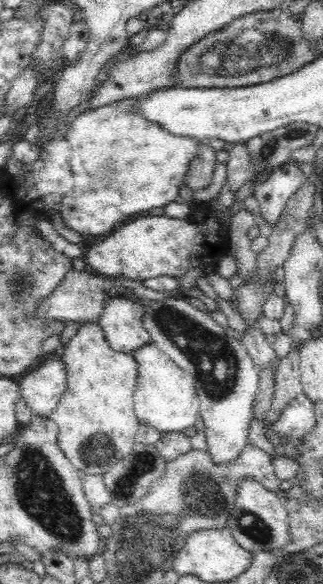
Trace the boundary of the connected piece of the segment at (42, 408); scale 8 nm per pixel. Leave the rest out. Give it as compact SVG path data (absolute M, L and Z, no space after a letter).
M60 351L45 356L42 365L24 375L18 384L34 415L48 417L67 389L67 371Z

